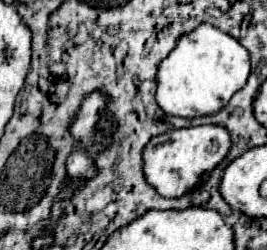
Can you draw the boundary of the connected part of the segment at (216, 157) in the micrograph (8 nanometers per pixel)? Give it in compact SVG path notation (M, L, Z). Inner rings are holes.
M192 126L192 128L178 128L166 134L154 136L142 152L142 170L150 186L158 190L164 198L178 198L194 190L214 166L218 166L230 150L230 134L222 126Z

